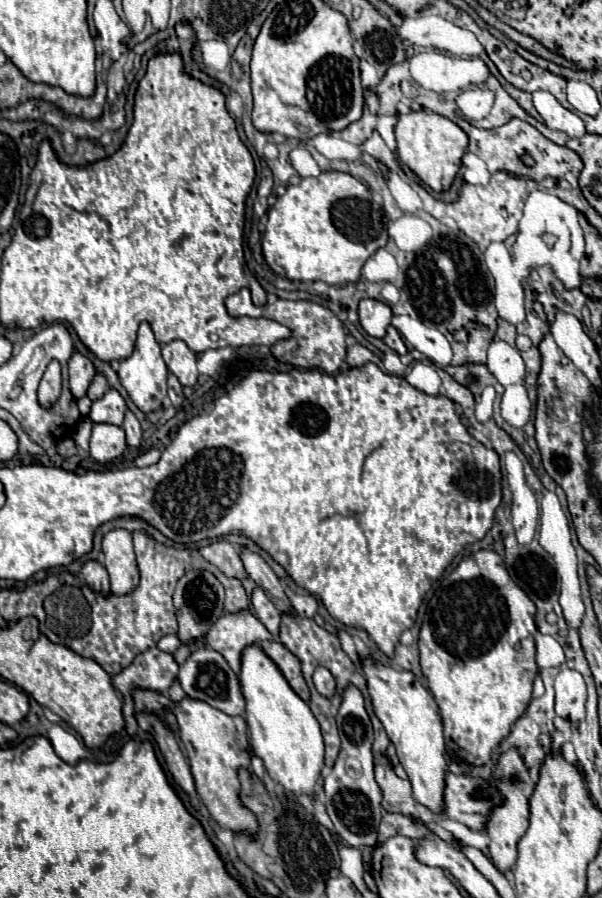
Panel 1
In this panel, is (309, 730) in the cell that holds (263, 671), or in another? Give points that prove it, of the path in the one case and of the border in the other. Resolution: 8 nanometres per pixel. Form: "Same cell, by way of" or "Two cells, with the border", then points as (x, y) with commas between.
Same cell, by way of (292, 701)

